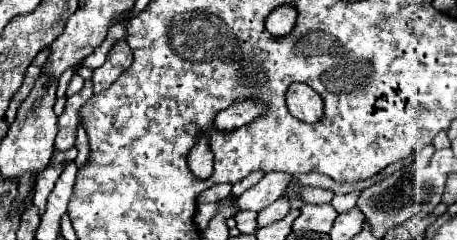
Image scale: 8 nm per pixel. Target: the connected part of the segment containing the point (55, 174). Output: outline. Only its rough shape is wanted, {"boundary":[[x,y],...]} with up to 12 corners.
{"boundary":[[67,162],[53,164],[37,178],[33,204],[45,212],[53,190]]}

